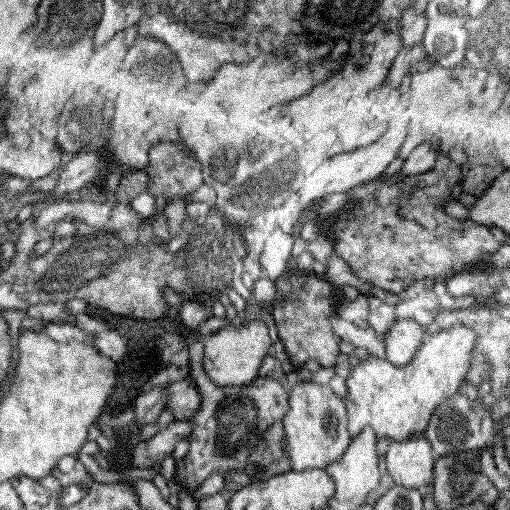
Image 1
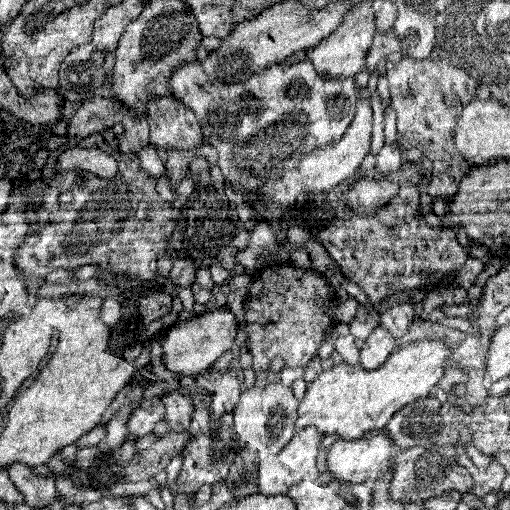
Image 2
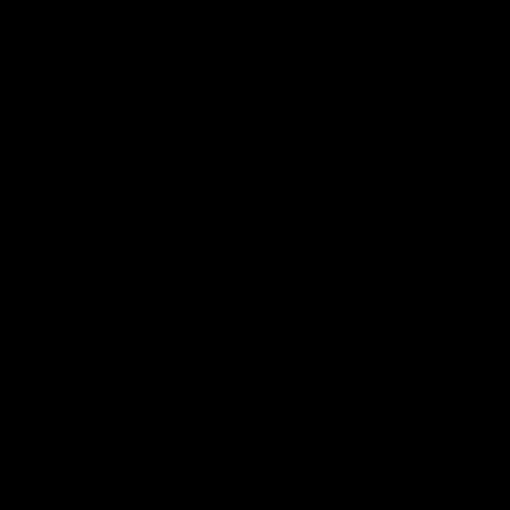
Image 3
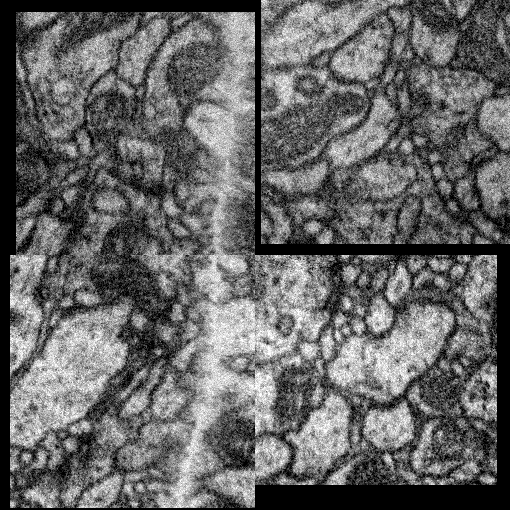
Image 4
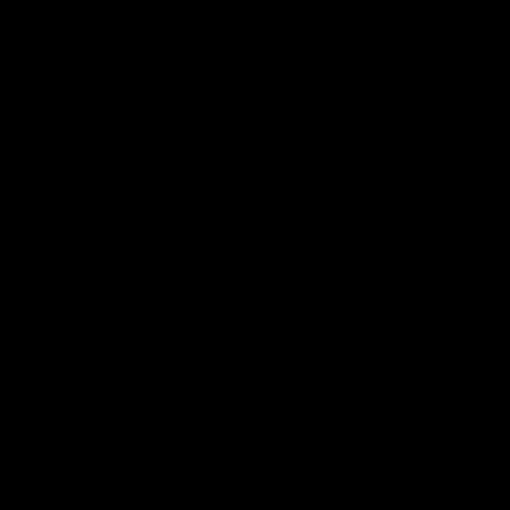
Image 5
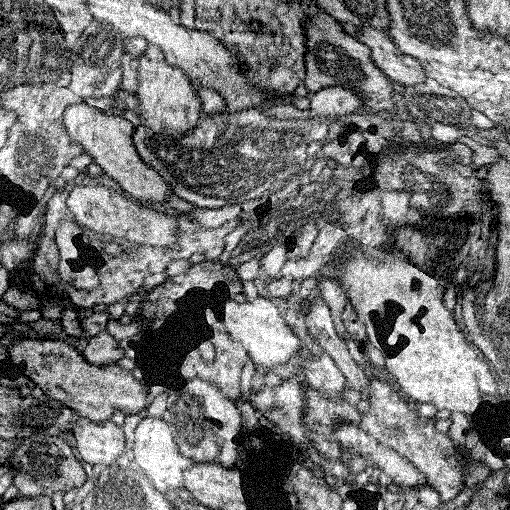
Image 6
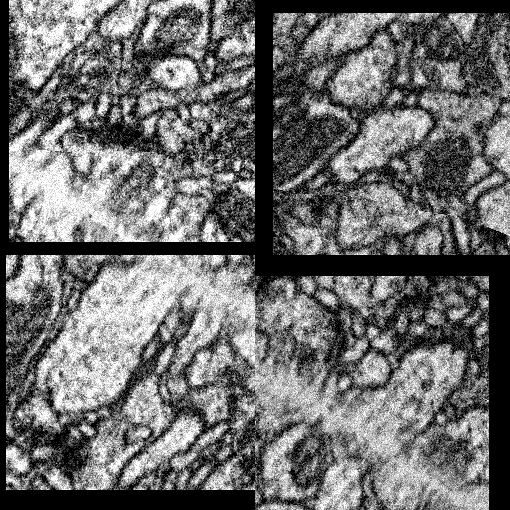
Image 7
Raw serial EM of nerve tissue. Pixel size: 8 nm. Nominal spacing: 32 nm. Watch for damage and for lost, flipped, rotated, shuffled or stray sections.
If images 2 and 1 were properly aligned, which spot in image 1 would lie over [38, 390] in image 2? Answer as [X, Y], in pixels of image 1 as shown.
[19, 398]

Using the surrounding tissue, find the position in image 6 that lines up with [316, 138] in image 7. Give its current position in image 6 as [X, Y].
[177, 158]

